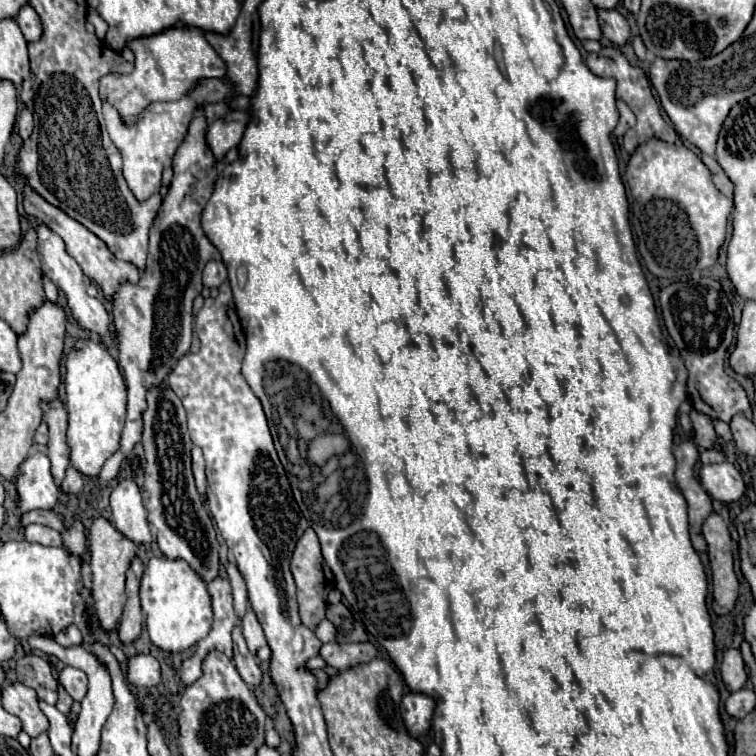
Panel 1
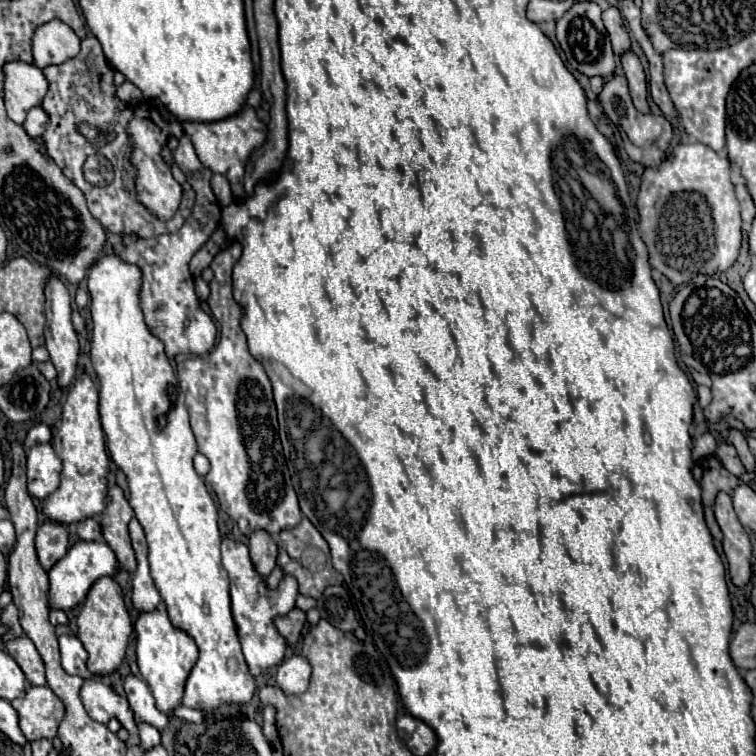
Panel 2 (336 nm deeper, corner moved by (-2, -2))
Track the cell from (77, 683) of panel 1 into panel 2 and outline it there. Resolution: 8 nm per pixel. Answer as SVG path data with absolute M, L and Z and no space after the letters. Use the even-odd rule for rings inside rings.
M88 679L88 681L84 681L84 685L80 689L80 697L82 697L82 703L84 703L88 715L94 721L108 723L110 717L116 717L128 729L128 733L130 733L128 749L136 749L138 747L138 743L140 743L138 727L132 721L132 715L130 715L126 697L120 697L102 679Z

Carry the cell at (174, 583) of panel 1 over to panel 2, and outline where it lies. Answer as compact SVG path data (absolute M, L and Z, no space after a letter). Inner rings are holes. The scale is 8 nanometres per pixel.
M164 603L158 605L154 611L140 613L134 627L136 627L136 657L140 673L152 689L158 709L170 713L176 705L180 705L184 681L198 659L196 641L186 631L172 625Z

